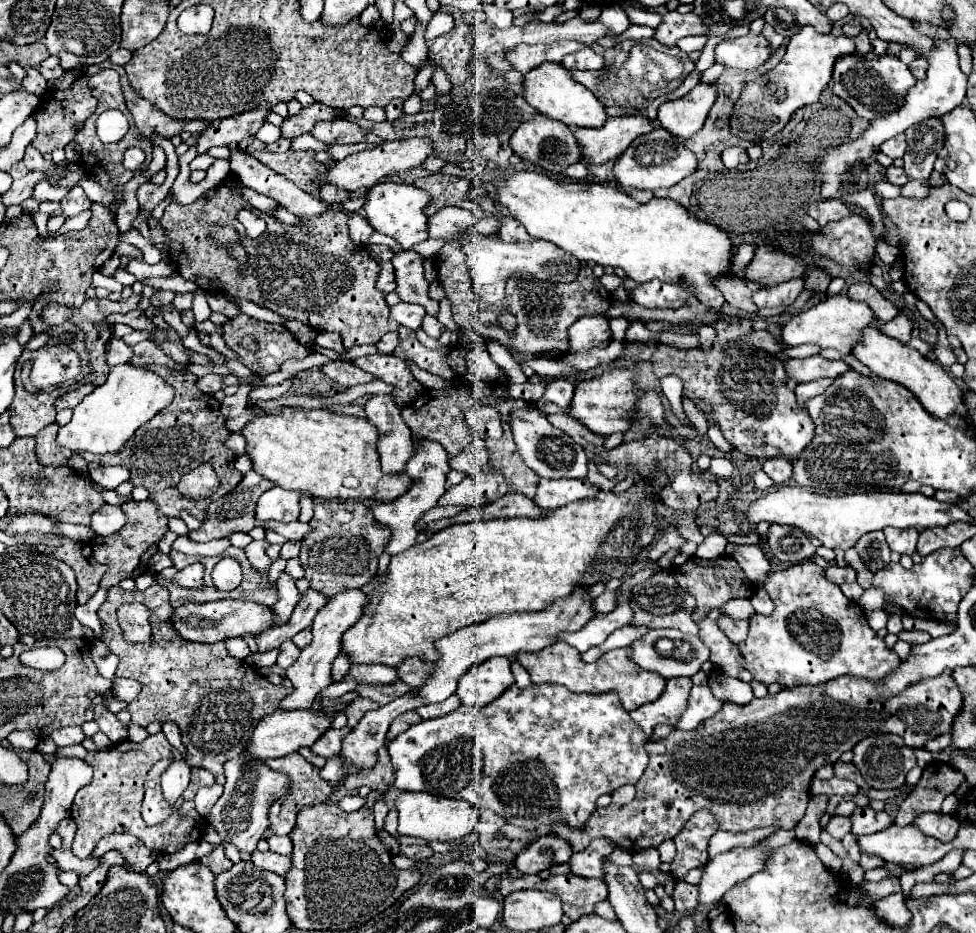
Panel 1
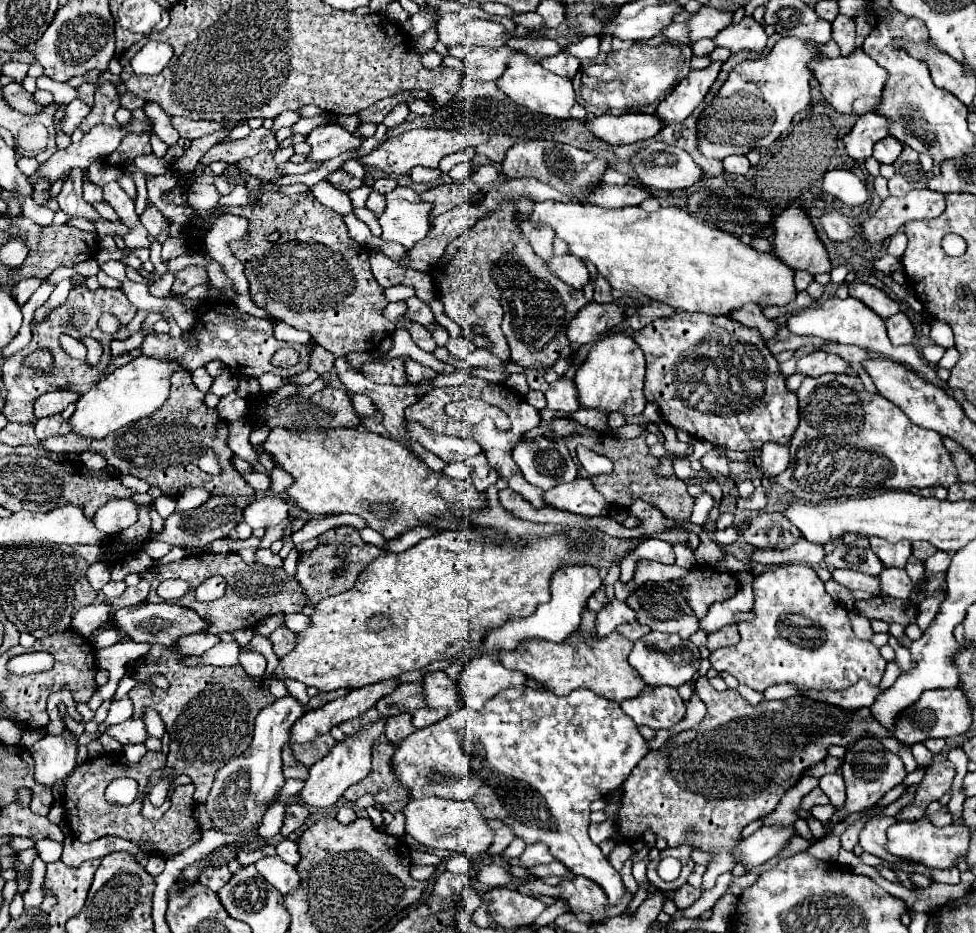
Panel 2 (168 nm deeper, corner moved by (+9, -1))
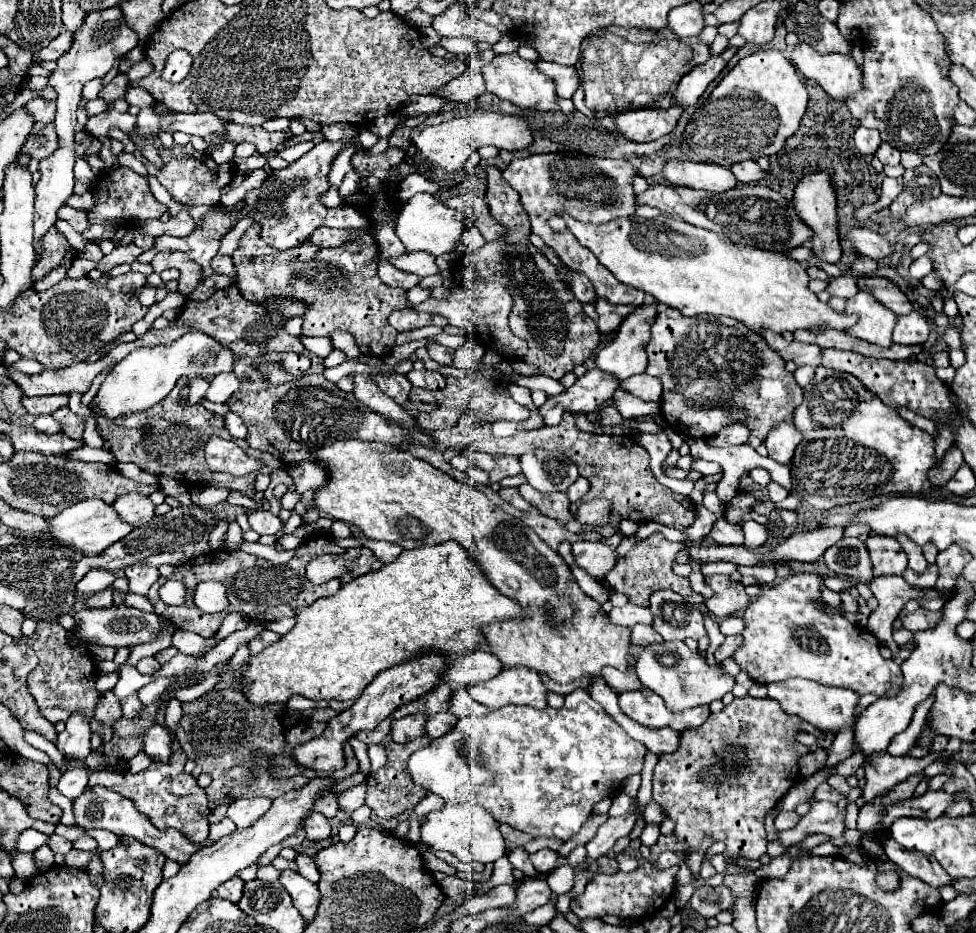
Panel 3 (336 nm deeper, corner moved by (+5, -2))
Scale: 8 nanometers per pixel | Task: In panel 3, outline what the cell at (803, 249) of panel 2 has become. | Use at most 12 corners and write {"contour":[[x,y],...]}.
{"contour":[[829,171],[795,187],[795,209],[815,231],[815,255],[841,257],[837,195]]}

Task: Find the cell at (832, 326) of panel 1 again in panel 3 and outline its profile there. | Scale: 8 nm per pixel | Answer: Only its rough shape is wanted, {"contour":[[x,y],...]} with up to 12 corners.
{"contour":[[859,291],[847,315],[859,313],[845,331],[881,347],[893,343],[897,315],[873,295]]}

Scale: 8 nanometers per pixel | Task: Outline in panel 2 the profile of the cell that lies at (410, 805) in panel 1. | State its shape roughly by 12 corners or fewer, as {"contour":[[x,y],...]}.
{"contour":[[473,802],[403,806],[405,832],[432,849],[487,852],[493,832]]}

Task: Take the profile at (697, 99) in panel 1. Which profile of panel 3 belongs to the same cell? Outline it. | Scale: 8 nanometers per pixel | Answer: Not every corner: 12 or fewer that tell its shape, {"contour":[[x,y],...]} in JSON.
{"contour":[[725,49],[689,71],[675,91],[683,107],[697,103],[707,85],[737,53]]}

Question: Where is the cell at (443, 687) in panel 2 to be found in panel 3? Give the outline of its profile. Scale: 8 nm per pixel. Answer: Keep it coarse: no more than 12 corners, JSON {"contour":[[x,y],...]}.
{"contour":[[467,687],[455,689],[449,713],[481,717],[489,709],[469,695]]}

